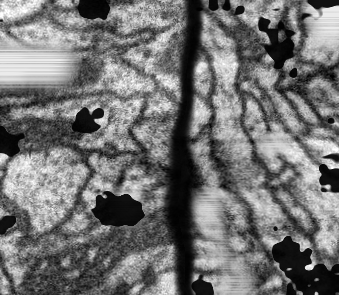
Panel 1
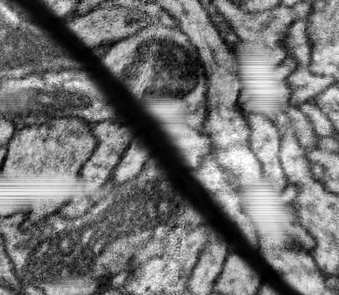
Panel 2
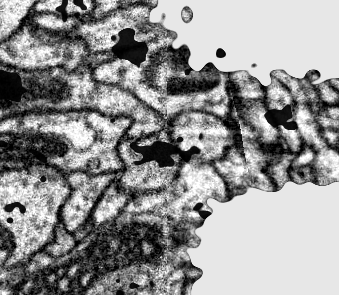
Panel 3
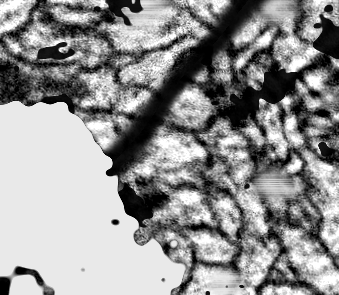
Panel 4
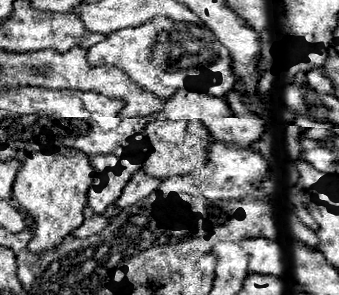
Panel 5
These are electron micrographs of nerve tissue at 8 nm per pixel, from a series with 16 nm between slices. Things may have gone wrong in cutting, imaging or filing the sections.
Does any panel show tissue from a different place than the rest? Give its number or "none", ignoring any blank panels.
none

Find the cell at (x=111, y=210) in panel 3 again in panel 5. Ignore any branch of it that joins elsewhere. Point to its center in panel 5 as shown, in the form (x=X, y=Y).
(x=140, y=186)

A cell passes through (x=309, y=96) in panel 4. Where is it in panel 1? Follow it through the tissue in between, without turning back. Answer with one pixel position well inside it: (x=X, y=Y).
(x=303, y=108)

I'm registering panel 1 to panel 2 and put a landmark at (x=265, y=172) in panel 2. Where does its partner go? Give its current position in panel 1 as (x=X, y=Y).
(x=255, y=150)

